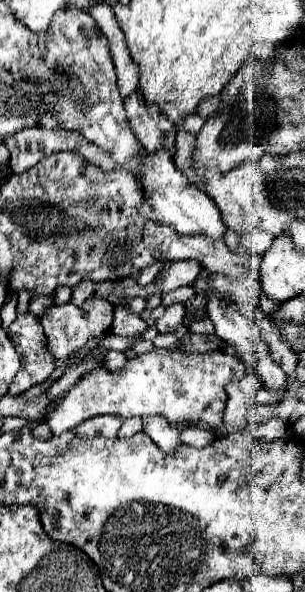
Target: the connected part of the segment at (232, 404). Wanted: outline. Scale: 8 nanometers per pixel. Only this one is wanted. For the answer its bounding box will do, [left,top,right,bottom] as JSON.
[47,349,263,435]

